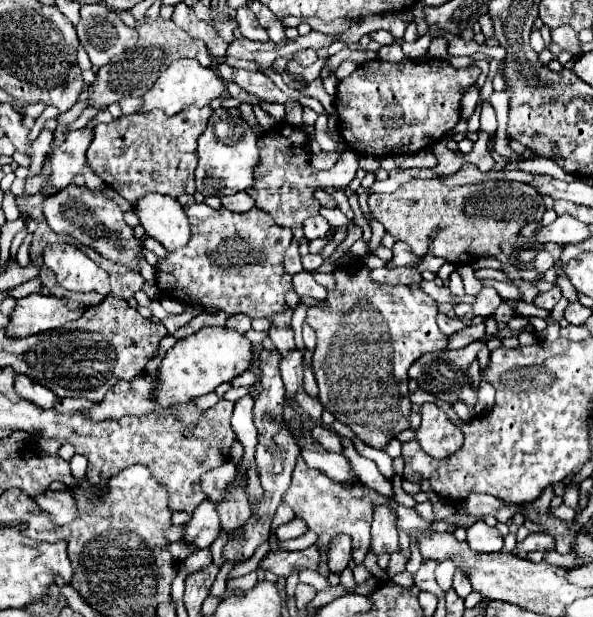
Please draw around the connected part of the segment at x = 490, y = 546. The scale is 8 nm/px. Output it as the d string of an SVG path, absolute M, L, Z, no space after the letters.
M478 521L468 529L468 539L466 541L468 541L470 549L474 549L478 553L494 553L494 551L502 549L500 531L496 527L486 525L484 521Z

